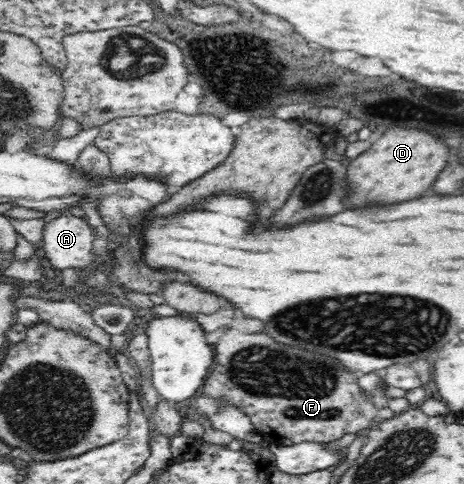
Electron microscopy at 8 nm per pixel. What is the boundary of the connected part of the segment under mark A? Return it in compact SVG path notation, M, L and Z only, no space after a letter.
M56 216L54 220L47 221L43 230L44 251L52 268L86 268L95 259L92 254L92 228L88 226L86 218L82 216Z

